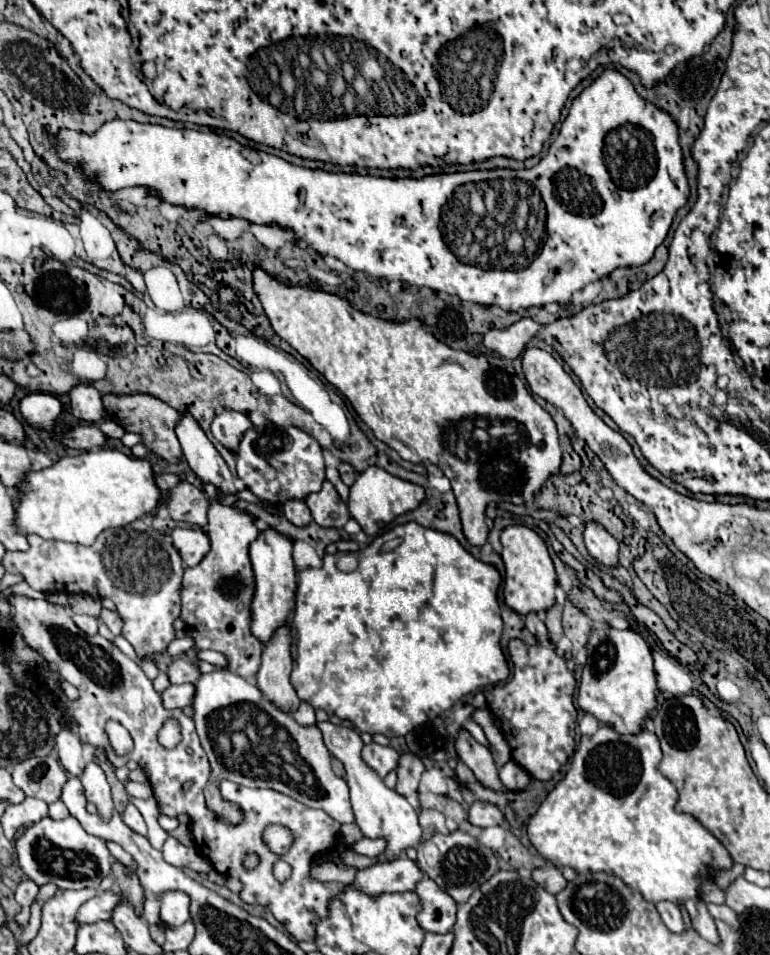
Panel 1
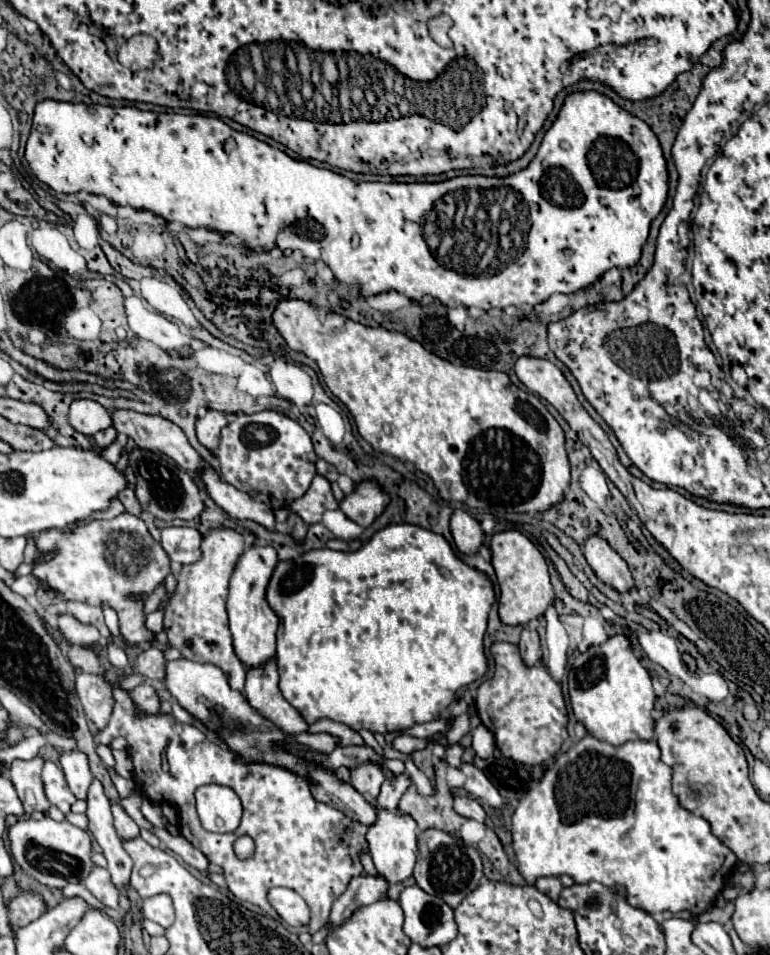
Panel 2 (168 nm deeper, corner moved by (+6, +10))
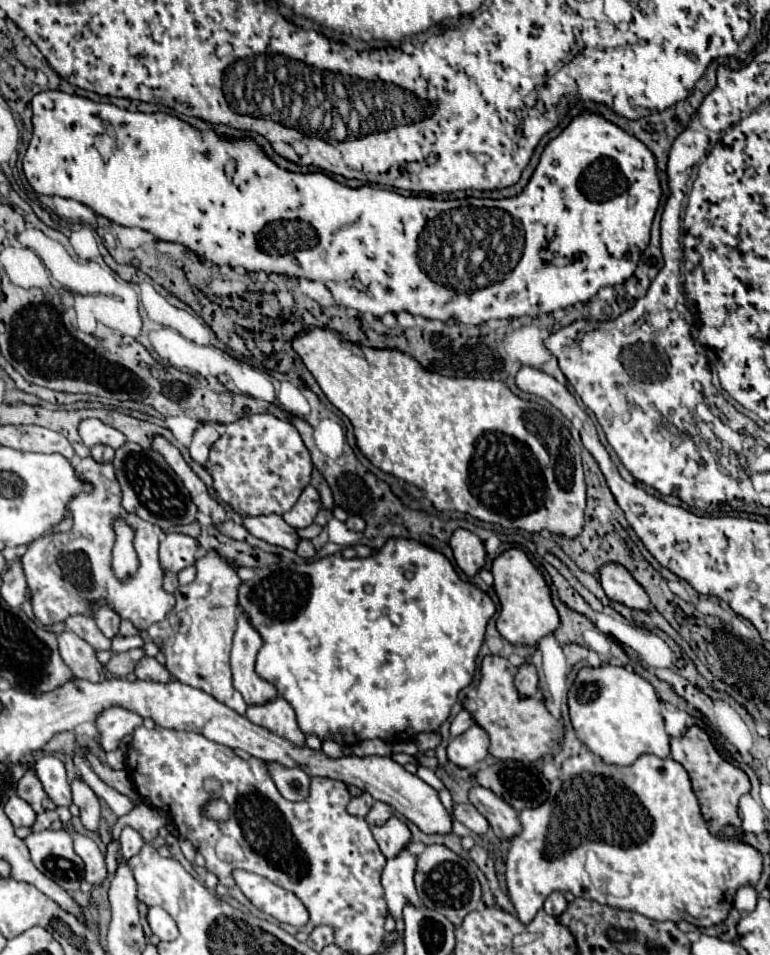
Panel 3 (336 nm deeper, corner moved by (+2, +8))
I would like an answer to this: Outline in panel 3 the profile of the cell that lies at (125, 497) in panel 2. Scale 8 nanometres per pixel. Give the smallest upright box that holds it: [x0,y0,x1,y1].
[20,458,174,630]

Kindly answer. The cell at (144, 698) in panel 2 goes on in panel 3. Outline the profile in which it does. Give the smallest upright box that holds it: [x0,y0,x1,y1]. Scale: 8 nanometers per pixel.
[94,708,142,750]

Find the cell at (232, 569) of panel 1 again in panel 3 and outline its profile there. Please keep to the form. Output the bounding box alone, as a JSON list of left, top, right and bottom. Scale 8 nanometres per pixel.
[148,552,246,712]

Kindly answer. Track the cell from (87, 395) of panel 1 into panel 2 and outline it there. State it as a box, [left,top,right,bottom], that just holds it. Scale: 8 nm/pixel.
[68,400,112,436]

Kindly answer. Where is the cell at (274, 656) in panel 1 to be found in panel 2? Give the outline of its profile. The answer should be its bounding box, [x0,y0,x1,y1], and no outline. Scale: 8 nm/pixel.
[244,658,308,734]

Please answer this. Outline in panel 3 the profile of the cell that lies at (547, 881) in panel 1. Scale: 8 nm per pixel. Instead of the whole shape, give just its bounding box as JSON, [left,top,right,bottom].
[544,892,566,916]

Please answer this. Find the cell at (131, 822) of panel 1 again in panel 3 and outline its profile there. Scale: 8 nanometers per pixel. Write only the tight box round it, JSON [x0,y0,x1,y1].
[120,828,144,860]

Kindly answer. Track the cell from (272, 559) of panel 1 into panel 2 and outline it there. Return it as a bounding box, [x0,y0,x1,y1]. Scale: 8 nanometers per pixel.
[228,546,278,666]

